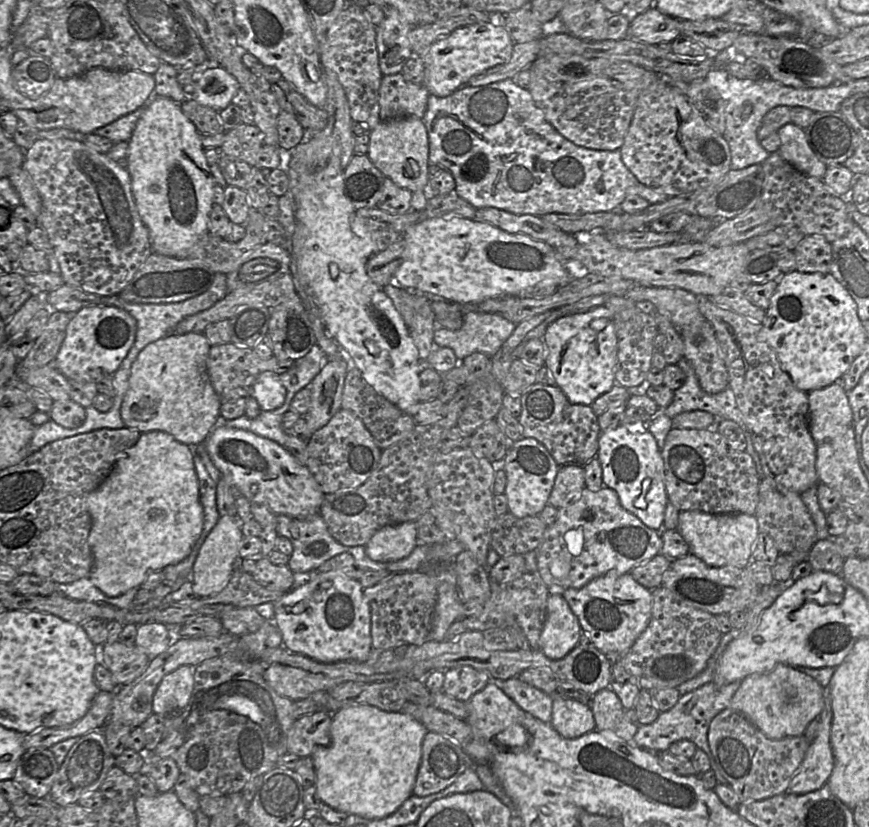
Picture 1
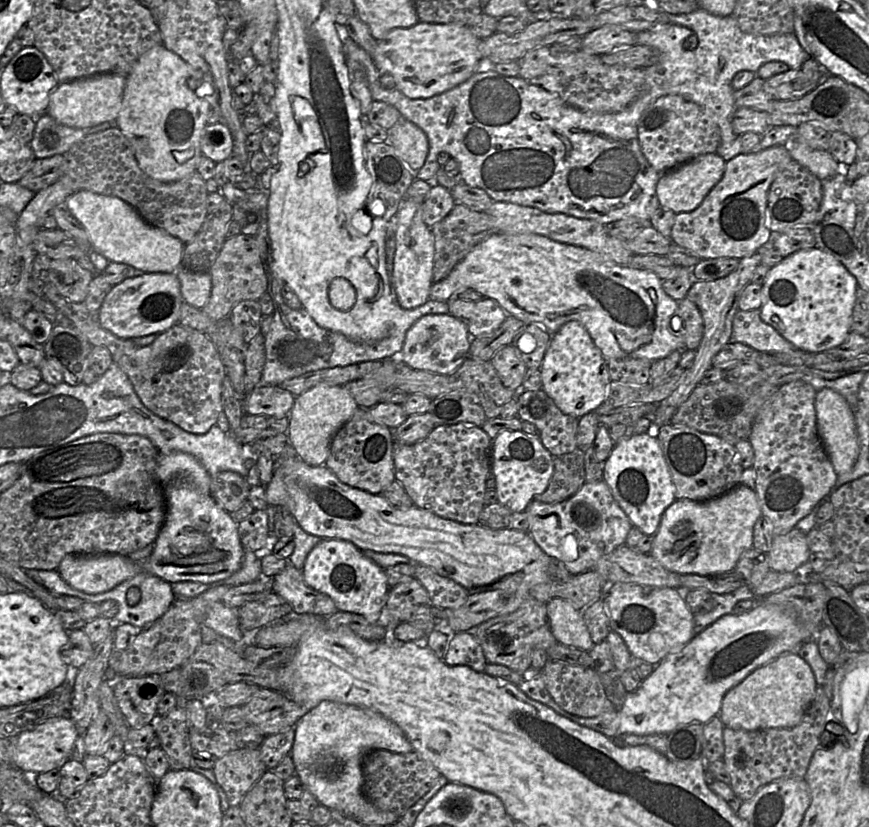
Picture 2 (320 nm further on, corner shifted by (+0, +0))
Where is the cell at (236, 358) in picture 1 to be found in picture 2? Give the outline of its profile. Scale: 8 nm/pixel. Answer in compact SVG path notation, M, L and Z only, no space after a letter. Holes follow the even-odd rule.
M177 323L158 334L151 344L139 346L131 353L120 356L116 364L130 379L141 402L157 416L194 434L205 434L216 425L223 411L222 383L226 373L215 345L205 334Z

